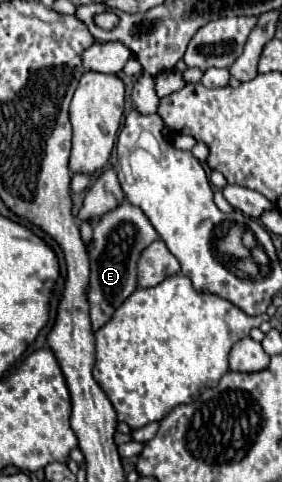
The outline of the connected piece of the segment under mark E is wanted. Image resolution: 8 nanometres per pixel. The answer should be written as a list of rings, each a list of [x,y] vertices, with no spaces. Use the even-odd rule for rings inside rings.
[[[124,201],[114,211],[106,213],[94,225],[94,245],[90,249],[90,289],[88,289],[88,303],[90,303],[90,319],[92,329],[96,331],[110,319],[110,315],[122,305],[122,301],[136,291],[136,263],[140,253],[158,239],[156,229],[142,213],[140,207],[130,205]]]

